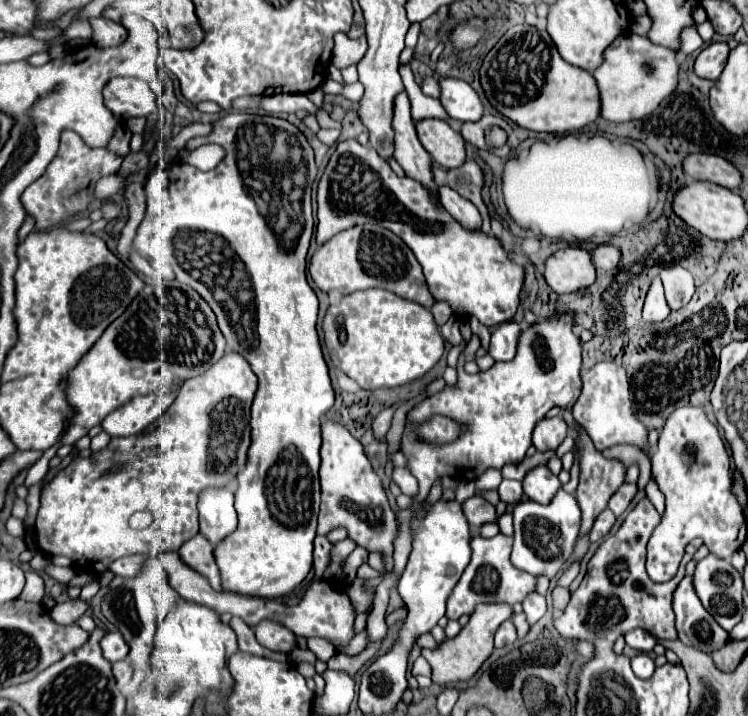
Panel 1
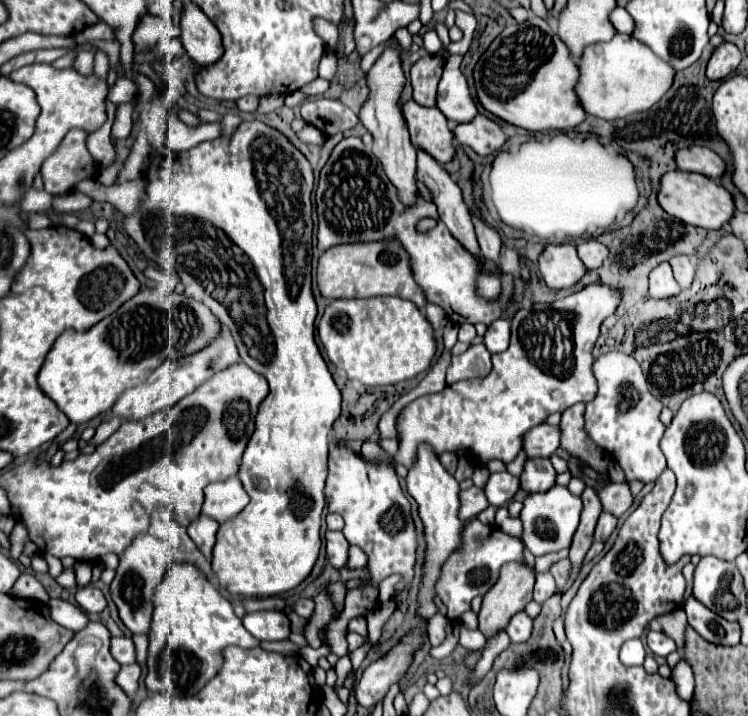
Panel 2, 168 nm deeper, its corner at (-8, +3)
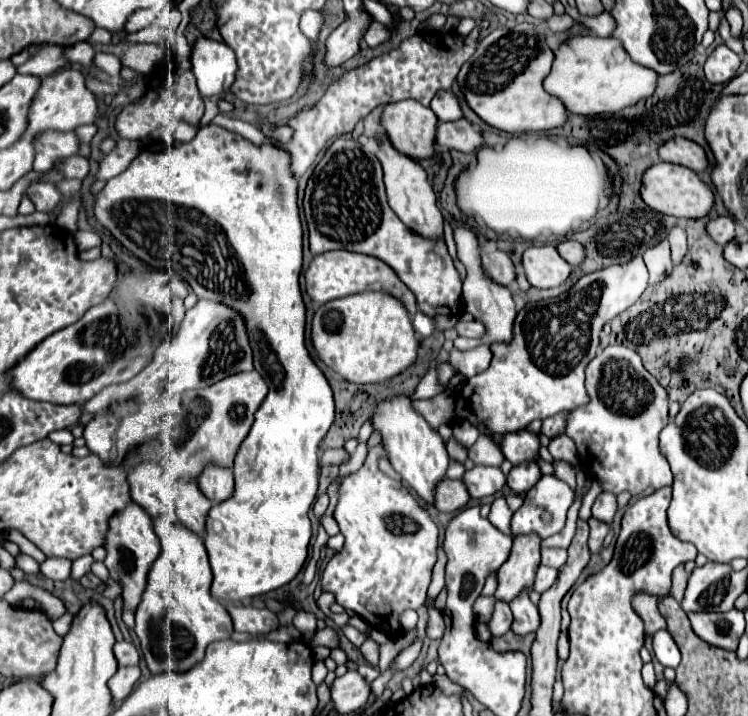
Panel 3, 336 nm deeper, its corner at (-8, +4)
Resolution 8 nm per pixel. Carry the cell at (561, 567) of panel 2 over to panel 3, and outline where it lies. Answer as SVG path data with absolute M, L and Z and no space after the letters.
M543 547L541 549L541 563L559 569L567 561L567 549L559 547Z

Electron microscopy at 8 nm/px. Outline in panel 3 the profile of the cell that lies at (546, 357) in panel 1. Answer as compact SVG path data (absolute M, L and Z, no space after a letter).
M633 257L631 261L627 261L625 265L609 265L607 269L599 269L597 273L589 273L589 275L583 275L567 293L555 297L555 299L545 299L545 301L529 301L519 313L517 313L517 319L515 319L515 327L513 327L513 341L511 343L497 343L497 345L491 345L491 351L493 351L493 361L491 365L481 373L481 375L475 375L467 381L467 385L457 393L455 397L455 419L467 419L471 421L475 427L479 427L479 431L487 437L495 435L495 433L511 433L511 431L519 431L523 429L527 423L531 423L533 419L545 419L549 415L555 415L555 413L561 413L561 411L573 411L581 405L585 405L589 401L589 395L585 391L585 367L587 363L595 357L595 351L597 351L597 345L599 345L599 333L603 329L603 325L607 321L611 321L613 317L617 317L621 311L625 311L627 307L631 307L641 295L643 291L647 289L647 269L645 269L645 263L643 263L643 257Z

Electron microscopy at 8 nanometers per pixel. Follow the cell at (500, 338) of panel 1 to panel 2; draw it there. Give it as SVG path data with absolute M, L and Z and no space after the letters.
M499 318L497 322L493 322L487 328L485 334L485 346L489 352L497 354L497 352L505 352L509 348L509 320Z

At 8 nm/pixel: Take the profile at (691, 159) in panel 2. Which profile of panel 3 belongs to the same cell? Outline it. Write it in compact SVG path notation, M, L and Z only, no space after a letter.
M673 137L665 141L665 145L659 147L659 157L661 161L683 165L687 169L693 169L695 173L701 173L707 167L707 157L703 147L685 137Z

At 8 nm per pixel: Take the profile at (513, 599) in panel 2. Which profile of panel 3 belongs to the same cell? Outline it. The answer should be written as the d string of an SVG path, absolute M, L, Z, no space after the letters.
M537 533L513 537L511 555L499 569L499 587L495 591L495 599L511 601L521 593L521 589L533 587L535 571L541 561L539 549L541 537L537 537Z

